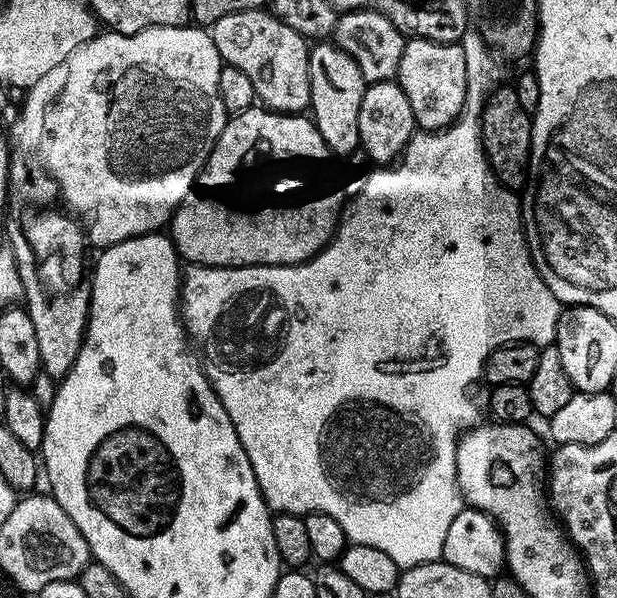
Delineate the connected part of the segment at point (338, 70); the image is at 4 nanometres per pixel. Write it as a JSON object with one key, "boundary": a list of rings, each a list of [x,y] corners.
{"boundary":[[[317,43],[309,50],[311,99],[309,109],[313,126],[323,135],[330,154],[344,159],[351,156],[361,144],[359,139],[359,103],[363,103],[366,79],[363,71],[336,43]]]}

